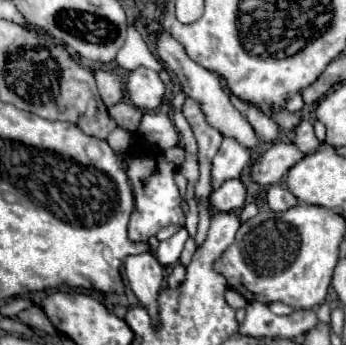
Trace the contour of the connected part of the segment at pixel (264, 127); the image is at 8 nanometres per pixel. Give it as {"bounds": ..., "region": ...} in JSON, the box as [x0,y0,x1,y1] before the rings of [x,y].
{"bounds":[231,95,279,143],"region":[[[231,95],[231,101],[233,101],[233,105],[247,117],[247,121],[253,125],[257,137],[259,137],[263,143],[277,139],[279,125],[277,125],[267,113],[263,113],[261,109],[257,109],[257,107],[253,107],[253,105],[247,105],[247,103],[239,101],[239,99],[233,97],[233,95]]]}

